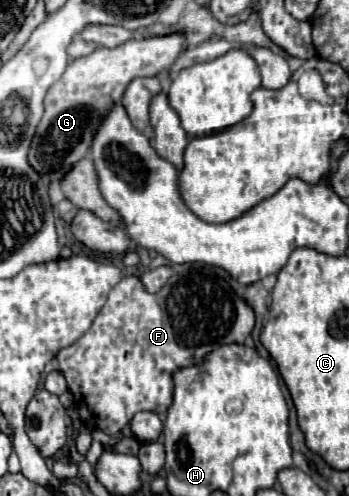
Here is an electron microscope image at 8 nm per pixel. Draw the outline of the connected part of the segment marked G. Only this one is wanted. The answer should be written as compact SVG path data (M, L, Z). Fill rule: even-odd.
M156 36L146 40L128 40L118 48L98 48L96 52L76 58L68 64L62 78L52 84L44 98L44 116L36 128L28 150L28 164L50 184L64 180L68 168L88 156L92 140L108 116L108 112L122 100L128 84L134 78L158 76L174 64L178 54L184 50L184 36Z

